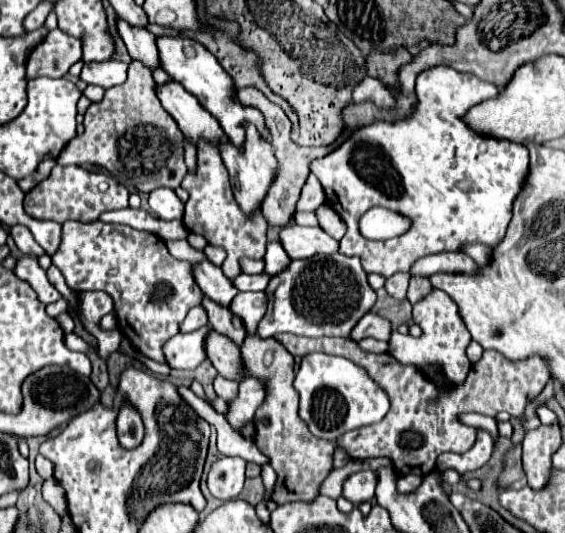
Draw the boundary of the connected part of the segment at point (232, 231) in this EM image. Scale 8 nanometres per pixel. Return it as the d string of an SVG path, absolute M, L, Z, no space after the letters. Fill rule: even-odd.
M203 139L197 141L197 169L185 175L181 187L189 193L189 201L185 205L185 217L183 217L187 231L203 235L209 245L217 245L227 251L227 259L221 269L229 279L235 279L241 273L241 267L239 267L241 257L263 259L266 253L268 225L262 209L259 208L253 216L247 217L237 205L233 205L235 197L231 191L229 173L215 145ZM215 201L227 201L229 205L215 207Z

